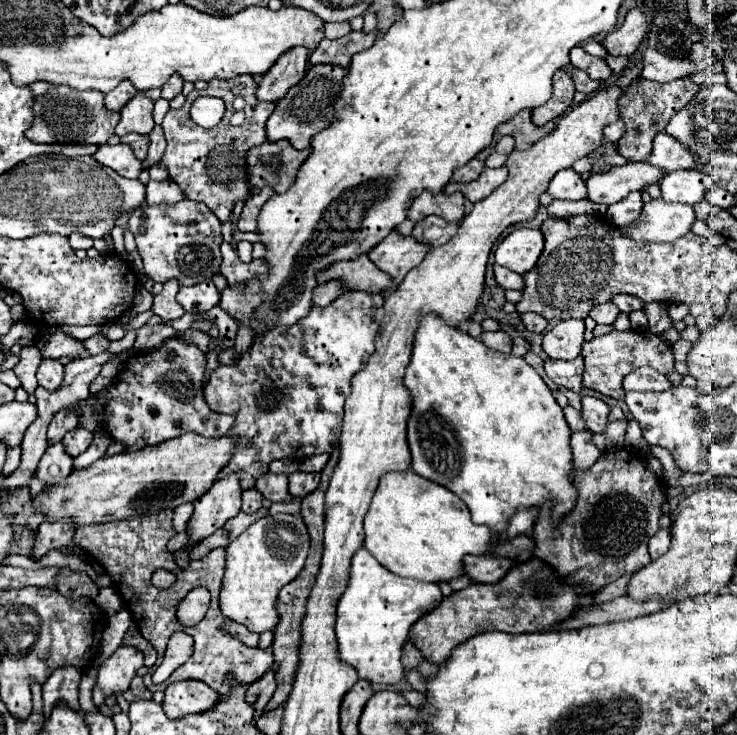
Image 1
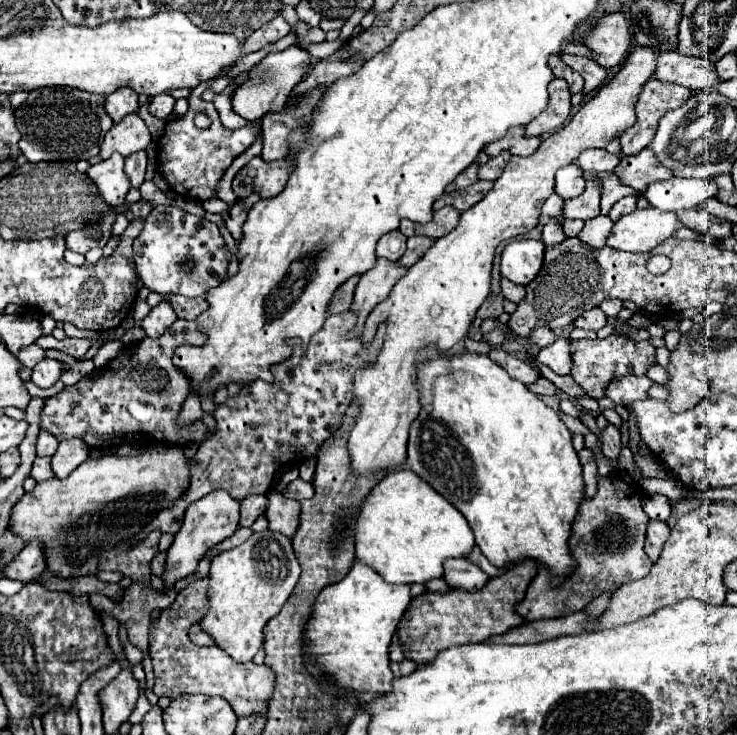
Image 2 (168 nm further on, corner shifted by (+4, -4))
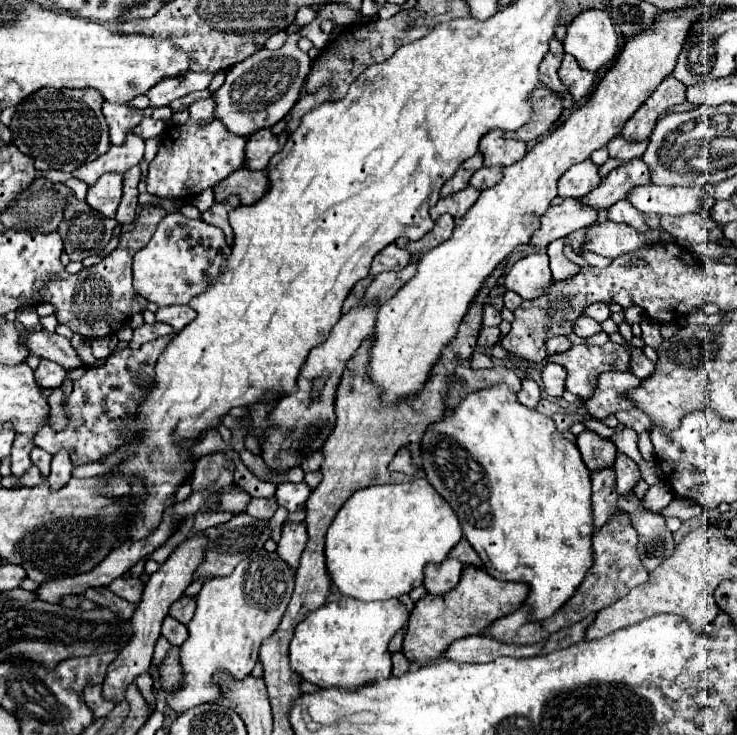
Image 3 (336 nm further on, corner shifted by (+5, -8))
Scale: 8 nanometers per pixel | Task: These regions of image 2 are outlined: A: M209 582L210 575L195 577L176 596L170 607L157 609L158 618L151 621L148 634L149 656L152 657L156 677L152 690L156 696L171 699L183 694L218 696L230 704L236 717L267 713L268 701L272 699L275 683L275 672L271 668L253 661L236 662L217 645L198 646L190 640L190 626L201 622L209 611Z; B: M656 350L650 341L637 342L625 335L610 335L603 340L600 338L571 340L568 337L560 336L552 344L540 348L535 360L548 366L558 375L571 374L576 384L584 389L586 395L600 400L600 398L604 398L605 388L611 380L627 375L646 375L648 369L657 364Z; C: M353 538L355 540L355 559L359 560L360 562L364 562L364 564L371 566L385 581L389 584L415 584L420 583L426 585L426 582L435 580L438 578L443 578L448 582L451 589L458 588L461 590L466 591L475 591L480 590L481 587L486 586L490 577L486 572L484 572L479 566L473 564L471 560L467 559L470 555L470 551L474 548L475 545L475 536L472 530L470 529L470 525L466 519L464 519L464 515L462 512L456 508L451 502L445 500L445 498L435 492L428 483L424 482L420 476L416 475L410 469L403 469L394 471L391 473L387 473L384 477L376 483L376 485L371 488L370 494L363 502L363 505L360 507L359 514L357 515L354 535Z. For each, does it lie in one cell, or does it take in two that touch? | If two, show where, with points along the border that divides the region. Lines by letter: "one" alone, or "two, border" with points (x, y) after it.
A: one
B: two, border (571, 340), (571, 357), (571, 373)
C: two, border (466, 557), (448, 558), (443, 563), (443, 576)

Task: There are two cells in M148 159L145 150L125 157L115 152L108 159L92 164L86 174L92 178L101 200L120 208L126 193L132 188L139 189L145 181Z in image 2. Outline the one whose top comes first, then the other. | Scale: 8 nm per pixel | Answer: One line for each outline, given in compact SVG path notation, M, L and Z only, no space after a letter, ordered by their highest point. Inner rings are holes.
M139 150L130 156L125 156L125 172L133 189L139 189L145 181L148 159L145 150Z
M118 152L113 153L108 159L102 159L97 164L92 164L86 172L92 178L101 200L120 208L126 193L132 187L125 172L125 157Z

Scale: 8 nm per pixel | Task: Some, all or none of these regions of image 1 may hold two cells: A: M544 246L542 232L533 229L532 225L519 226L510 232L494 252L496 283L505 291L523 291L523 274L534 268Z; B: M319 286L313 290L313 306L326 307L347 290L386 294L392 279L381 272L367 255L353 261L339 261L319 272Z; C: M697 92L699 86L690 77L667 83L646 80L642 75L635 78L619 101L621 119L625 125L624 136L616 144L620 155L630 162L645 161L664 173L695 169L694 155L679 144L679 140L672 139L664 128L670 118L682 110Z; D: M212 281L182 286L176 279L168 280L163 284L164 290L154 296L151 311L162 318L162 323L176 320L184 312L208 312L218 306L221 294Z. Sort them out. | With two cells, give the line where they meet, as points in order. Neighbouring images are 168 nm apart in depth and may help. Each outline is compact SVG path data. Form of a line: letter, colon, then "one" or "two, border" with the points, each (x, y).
A: two, border (495, 264), (502, 265), (522, 275)
B: two, border (319, 284), (336, 278), (348, 289)
C: two, border (663, 131), (652, 141), (651, 151), (645, 160)
D: two, border (180, 285), (175, 299), (185, 311)

